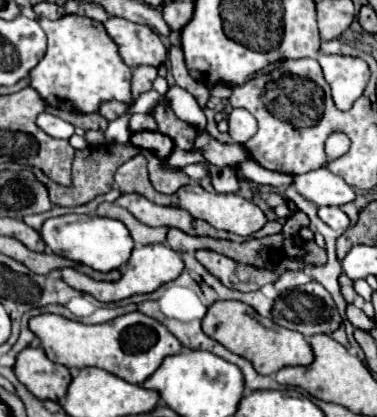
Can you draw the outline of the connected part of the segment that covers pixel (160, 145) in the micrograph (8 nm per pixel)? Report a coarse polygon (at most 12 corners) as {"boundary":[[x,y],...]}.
{"boundary":[[158,131],[130,133],[134,147],[148,149],[160,159],[174,143]]}

